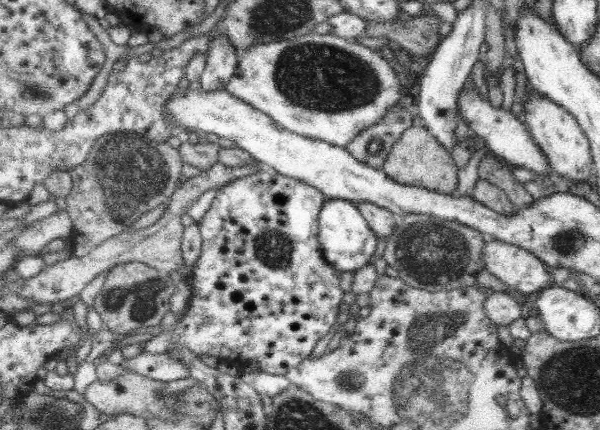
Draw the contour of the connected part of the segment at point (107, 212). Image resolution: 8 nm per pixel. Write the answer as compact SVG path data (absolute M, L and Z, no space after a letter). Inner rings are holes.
M124 131L104 134L100 137L89 151L86 161L70 171L73 186L70 194L64 198L67 214L72 220L71 255L85 256L99 243L122 233L127 226L136 222L142 213L164 202L168 203L173 192L180 185L178 177L180 177L182 165L183 161L178 149L173 148L167 141L154 141L148 136Z

